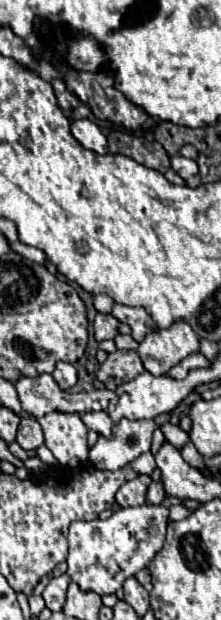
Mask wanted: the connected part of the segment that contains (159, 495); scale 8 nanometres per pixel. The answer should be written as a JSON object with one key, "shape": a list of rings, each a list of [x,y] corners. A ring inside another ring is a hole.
{"shape":[[[152,483],[146,495],[146,503],[162,503],[166,499],[166,491],[162,487],[162,483]]]}

